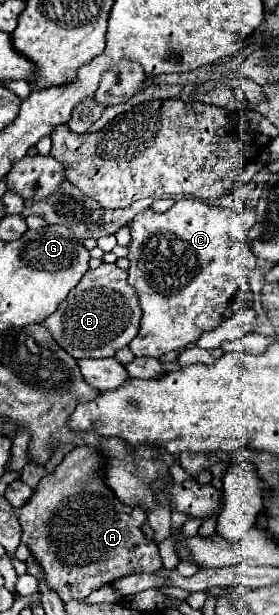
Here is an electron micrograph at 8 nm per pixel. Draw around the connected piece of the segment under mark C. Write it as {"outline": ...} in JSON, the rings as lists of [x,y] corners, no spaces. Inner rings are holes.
{"outline":[[[198,199],[176,201],[166,213],[156,213],[152,207],[148,207],[140,211],[130,225],[132,241],[128,245],[128,283],[138,293],[142,321],[138,335],[128,347],[136,357],[162,357],[168,351],[180,351],[188,343],[198,341],[204,331],[210,331],[224,321],[226,309],[254,271],[250,265],[246,265],[248,229],[242,225],[242,219],[236,211],[208,205]]]}

